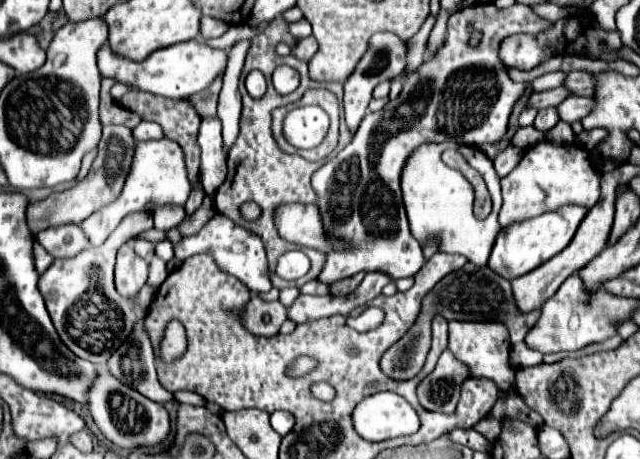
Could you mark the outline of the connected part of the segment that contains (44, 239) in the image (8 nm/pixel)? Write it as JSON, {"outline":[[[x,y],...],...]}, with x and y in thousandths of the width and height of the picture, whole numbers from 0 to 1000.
{"outline":[[[92,490],[70,499],[58,512],[58,525],[86,560],[86,564],[108,564],[127,551],[139,525],[123,490]]]}

